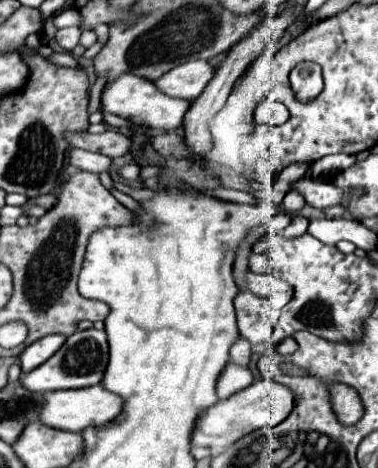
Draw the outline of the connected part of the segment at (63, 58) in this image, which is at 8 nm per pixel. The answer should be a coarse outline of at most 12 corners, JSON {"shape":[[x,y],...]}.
{"shape":[[54,52],[47,58],[56,65],[77,67],[70,53]]}

